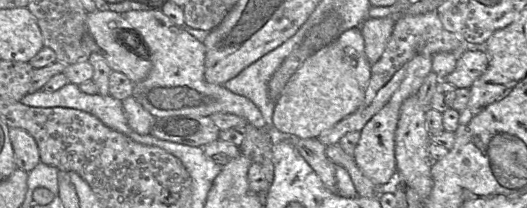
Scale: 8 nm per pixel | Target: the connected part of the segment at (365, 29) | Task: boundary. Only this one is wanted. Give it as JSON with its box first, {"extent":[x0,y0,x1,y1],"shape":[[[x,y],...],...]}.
{"extent":[360,16,396,63],"shape":[[[385,16],[379,18],[367,18],[360,26],[364,38],[365,54],[368,62],[376,63],[394,30],[396,17]]]}

